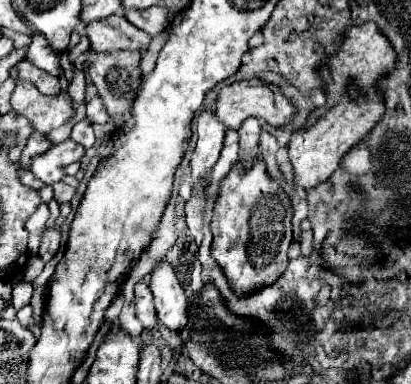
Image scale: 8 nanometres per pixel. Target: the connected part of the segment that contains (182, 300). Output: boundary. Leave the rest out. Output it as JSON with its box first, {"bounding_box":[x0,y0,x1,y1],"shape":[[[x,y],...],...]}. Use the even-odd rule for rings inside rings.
{"bounding_box":[148,260,188,332],"shape":[[[166,260],[156,262],[152,272],[148,274],[148,286],[154,296],[158,320],[172,332],[178,332],[186,324],[188,298],[180,280],[176,278],[174,268]]]}

